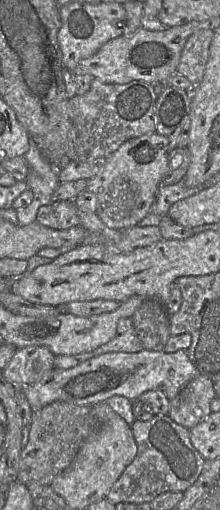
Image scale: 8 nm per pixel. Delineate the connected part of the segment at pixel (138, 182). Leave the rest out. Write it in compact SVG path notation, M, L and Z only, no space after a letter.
M157 132L129 139L106 158L102 171L88 180L87 191L94 193L98 200L96 214L107 227L124 230L136 226L151 211L162 179L167 172L168 144L168 138Z

